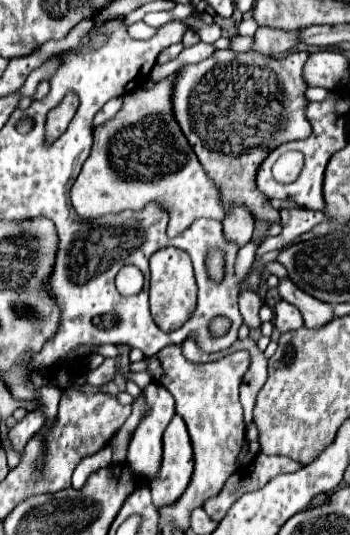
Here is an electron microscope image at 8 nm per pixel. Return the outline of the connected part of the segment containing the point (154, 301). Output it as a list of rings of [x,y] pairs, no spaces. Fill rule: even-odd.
[[[165,247],[159,249],[151,257],[151,285],[149,285],[149,303],[151,303],[151,315],[159,329],[165,333],[179,329],[183,323],[187,323],[195,311],[197,305],[197,285],[193,277],[191,259],[185,251],[177,247]]]

